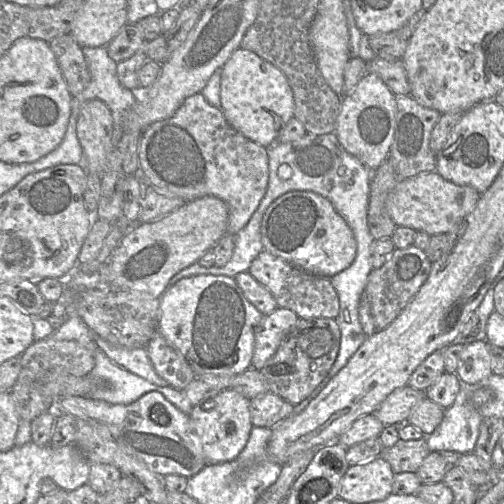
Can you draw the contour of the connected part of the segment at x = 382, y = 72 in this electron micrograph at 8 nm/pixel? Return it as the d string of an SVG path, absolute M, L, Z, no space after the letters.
M381 57L366 62L367 72L375 73L397 95L410 95L411 87L402 59L388 61Z

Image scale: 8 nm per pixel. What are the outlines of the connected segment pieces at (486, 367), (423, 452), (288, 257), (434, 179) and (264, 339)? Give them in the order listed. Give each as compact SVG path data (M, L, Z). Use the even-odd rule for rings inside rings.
M487 341L465 344L458 359L456 374L460 380L468 384L477 384L493 374Z
M424 436L419 440L403 441L399 439L392 447L384 448L380 456L390 464L394 474L416 473L430 453Z
M291 191L266 210L261 223L265 251L309 273L331 278L352 265L357 254L354 233L333 204L311 191Z
M431 171L400 179L387 199L387 208L397 226L409 227L431 236L448 234L473 211L481 195L471 186L454 184L437 171Z
M279 307L271 314L264 316L254 331L251 368L260 370L264 366L298 320L299 317L295 312Z

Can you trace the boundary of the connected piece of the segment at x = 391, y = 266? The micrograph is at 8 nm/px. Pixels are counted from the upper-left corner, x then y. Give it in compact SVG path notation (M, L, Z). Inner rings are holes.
M411 245L395 249L384 265L370 272L365 296L370 302L377 331L387 328L400 315L428 279L431 267L432 262L425 251Z

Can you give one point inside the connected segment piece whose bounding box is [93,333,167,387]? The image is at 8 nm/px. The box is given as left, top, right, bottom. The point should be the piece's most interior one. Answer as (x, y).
(136, 361)

